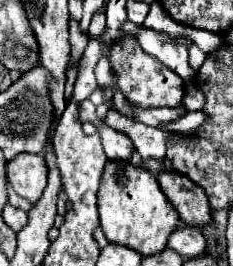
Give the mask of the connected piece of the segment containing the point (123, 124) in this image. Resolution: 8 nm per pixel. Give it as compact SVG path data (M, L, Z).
M116 111L108 113L108 125L112 129L120 129L128 135L144 161L146 159L164 159L166 139L168 137L174 137L174 139L180 137L180 133L168 133L168 131L154 129L154 127L144 125L144 123L132 121L132 119L116 113Z

